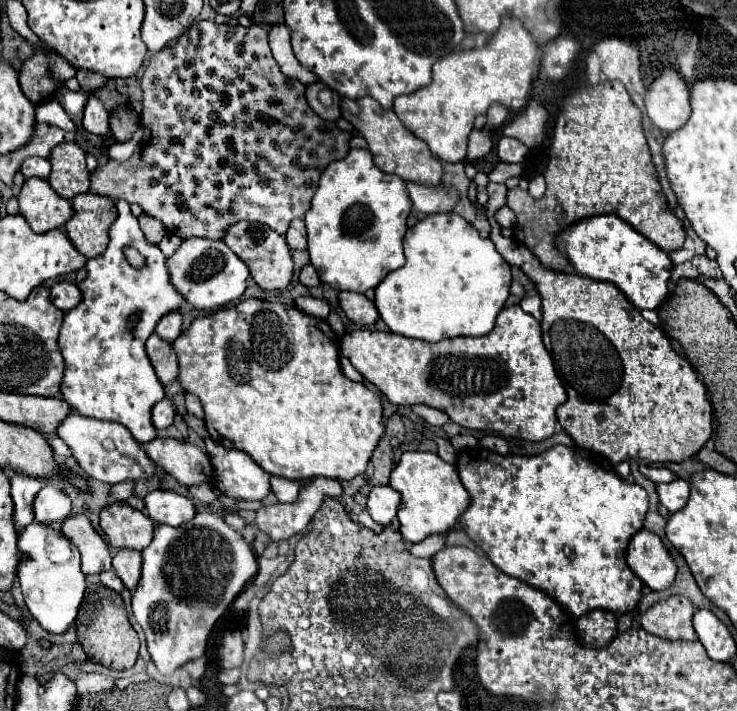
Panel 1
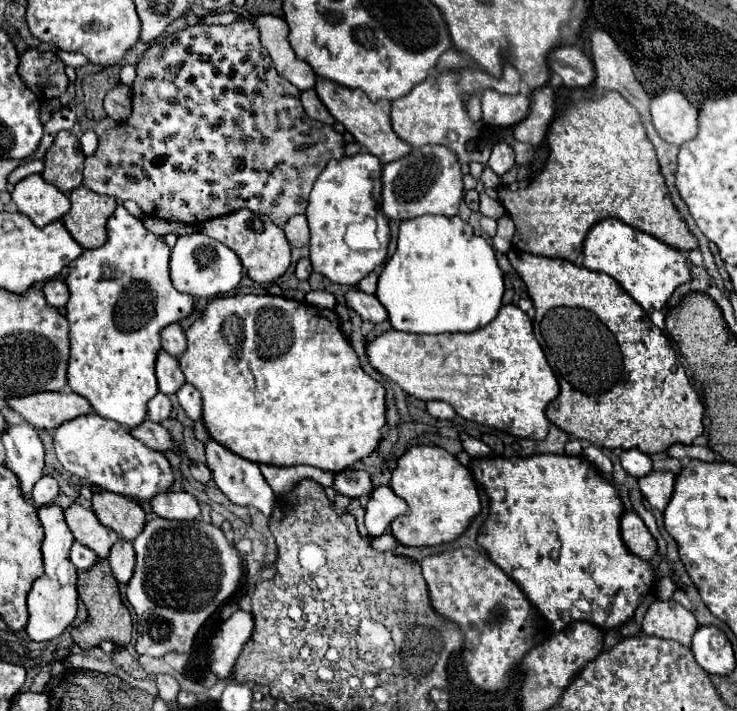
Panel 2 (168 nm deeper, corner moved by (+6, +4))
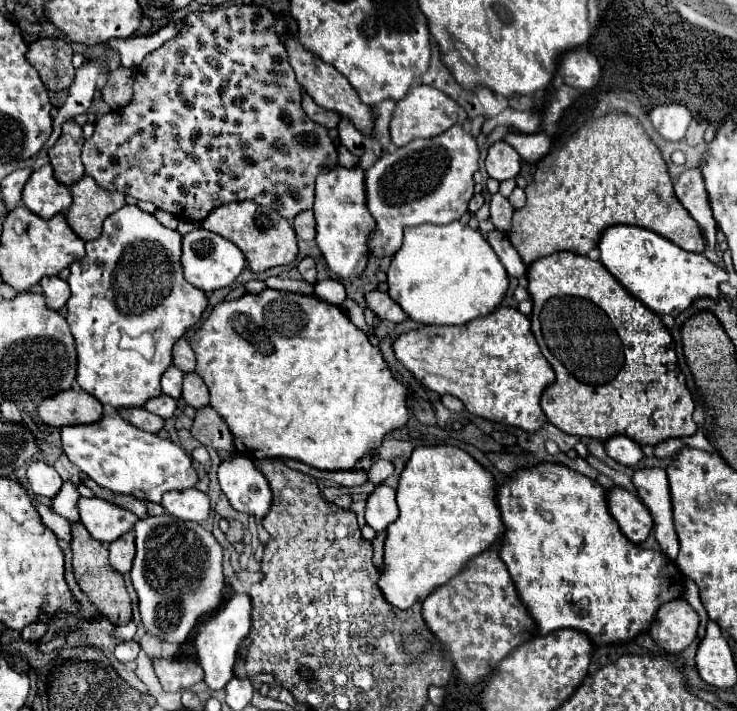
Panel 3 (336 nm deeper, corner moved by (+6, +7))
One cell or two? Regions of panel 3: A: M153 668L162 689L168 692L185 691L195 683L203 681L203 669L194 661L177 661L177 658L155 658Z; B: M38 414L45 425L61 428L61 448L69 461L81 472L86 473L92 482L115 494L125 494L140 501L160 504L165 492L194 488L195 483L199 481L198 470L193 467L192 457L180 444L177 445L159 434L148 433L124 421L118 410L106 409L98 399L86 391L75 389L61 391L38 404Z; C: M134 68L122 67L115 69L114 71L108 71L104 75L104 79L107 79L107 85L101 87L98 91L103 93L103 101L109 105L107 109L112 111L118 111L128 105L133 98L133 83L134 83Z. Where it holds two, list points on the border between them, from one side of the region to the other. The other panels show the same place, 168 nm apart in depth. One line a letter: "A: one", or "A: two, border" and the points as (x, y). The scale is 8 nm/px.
A: one
B: two, border (105, 408), (100, 418), (92, 423), (65, 425), (61, 428)
C: one

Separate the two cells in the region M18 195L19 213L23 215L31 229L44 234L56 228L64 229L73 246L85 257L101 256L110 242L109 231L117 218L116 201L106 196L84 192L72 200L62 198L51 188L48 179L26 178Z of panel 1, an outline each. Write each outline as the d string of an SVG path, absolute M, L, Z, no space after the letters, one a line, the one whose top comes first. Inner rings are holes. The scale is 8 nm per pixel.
M26 178L20 189L19 213L38 234L56 228L62 229L73 216L70 200L59 196L49 185L48 179Z
M84 192L74 196L70 202L74 213L64 224L64 231L75 249L87 259L101 256L109 245L109 231L118 215L116 201Z

